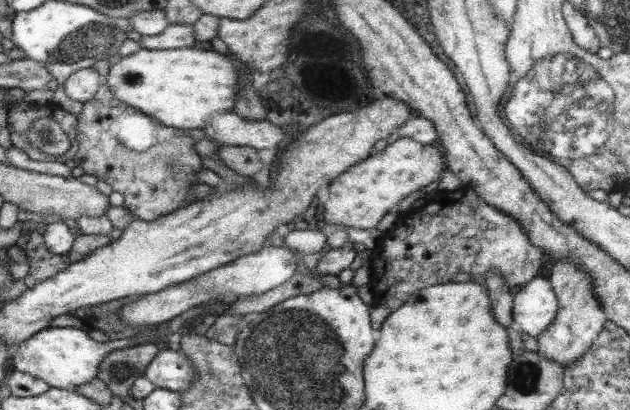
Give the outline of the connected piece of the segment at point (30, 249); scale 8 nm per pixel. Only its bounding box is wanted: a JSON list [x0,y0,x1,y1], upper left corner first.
[22,229,69,288]

